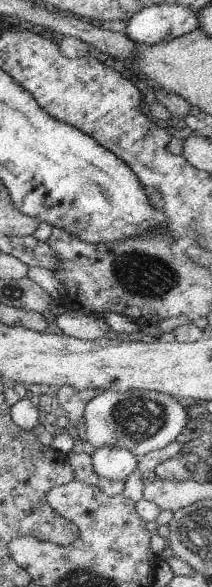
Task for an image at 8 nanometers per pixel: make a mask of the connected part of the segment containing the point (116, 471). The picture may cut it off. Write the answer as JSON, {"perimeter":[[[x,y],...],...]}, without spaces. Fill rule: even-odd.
{"perimeter":[[[105,446],[91,454],[93,469],[99,478],[106,480],[122,480],[138,468],[138,458],[122,447]]]}

